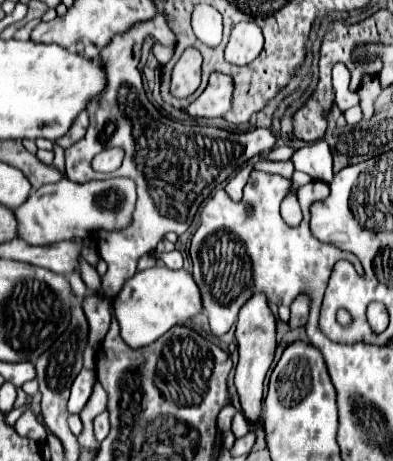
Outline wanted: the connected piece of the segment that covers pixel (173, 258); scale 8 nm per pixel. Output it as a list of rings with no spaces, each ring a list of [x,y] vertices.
[[[175,249],[175,251],[171,251],[171,253],[163,253],[161,255],[161,261],[165,263],[165,267],[169,267],[169,269],[181,269],[183,267],[183,257],[181,257],[181,253]]]

